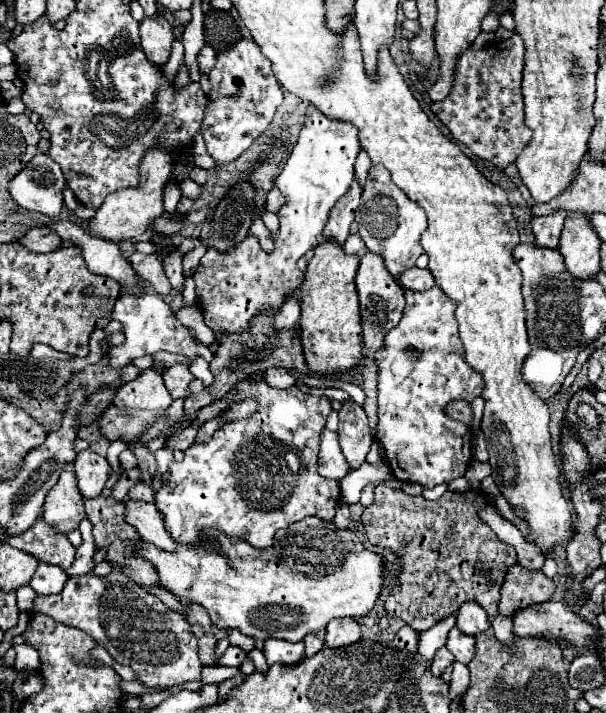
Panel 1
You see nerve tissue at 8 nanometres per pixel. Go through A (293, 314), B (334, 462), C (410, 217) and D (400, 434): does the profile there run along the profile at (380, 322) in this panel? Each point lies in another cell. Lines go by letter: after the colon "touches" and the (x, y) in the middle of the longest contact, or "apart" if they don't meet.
A: apart
B: apart
C: touches (384, 263)
D: touches (396, 324)

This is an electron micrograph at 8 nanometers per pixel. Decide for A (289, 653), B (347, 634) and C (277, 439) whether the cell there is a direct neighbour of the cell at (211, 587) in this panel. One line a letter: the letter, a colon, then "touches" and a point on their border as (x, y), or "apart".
A: touches (283, 639)
B: touches (341, 617)
C: touches (273, 535)

